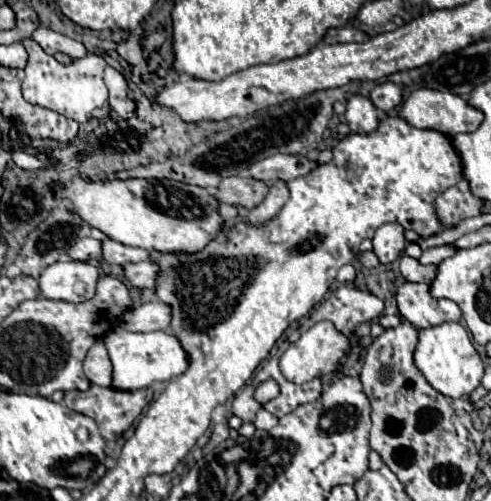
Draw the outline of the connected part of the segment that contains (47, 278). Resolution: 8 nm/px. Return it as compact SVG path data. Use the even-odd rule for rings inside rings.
M57 261L39 277L39 293L47 299L81 303L95 295L99 269L85 261Z

